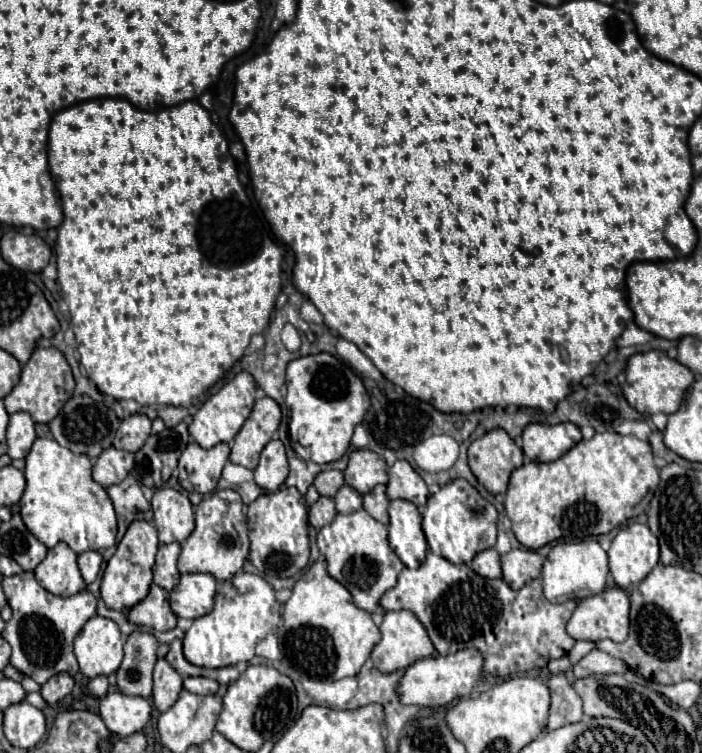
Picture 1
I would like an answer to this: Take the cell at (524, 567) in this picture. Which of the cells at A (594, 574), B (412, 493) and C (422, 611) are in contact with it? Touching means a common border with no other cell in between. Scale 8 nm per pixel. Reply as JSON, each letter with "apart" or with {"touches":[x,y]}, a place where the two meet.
{"A":{"touches":[541,568]},"B":"apart","C":{"touches":[519,587]}}

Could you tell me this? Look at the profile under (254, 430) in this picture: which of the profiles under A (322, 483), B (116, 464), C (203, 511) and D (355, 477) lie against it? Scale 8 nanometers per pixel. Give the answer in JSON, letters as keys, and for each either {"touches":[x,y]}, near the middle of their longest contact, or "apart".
{"A":"apart","B":"apart","C":"apart","D":"apart"}

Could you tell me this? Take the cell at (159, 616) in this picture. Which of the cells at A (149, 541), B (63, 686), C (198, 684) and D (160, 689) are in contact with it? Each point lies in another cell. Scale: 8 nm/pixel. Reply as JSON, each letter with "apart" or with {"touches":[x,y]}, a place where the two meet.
{"A":{"touches":[141,599]},"B":"apart","C":"apart","D":"apart"}

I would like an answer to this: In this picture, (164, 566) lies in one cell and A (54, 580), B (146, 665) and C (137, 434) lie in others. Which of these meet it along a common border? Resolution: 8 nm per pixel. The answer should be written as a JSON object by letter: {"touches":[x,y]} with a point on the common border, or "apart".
{"A":"apart","B":"apart","C":"apart"}

